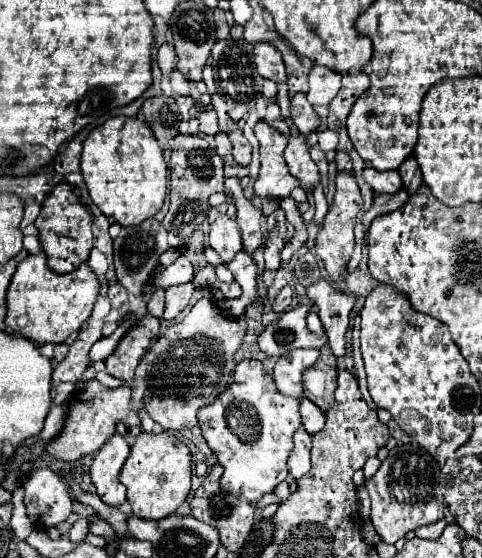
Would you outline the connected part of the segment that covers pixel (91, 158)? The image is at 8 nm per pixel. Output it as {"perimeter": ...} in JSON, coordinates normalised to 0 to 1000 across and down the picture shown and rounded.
{"perimeter":[[[230,210],[172,253],[168,306],[193,364],[239,400],[280,403],[317,389],[346,346],[346,292],[313,228],[284,210]]]}

